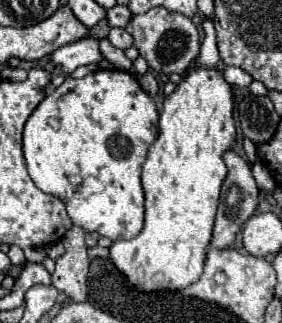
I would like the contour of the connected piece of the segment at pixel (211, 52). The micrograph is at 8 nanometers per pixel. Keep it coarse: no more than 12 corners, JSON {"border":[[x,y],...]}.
{"border":[[203,19],[205,39],[197,67],[221,65],[213,21]]}

